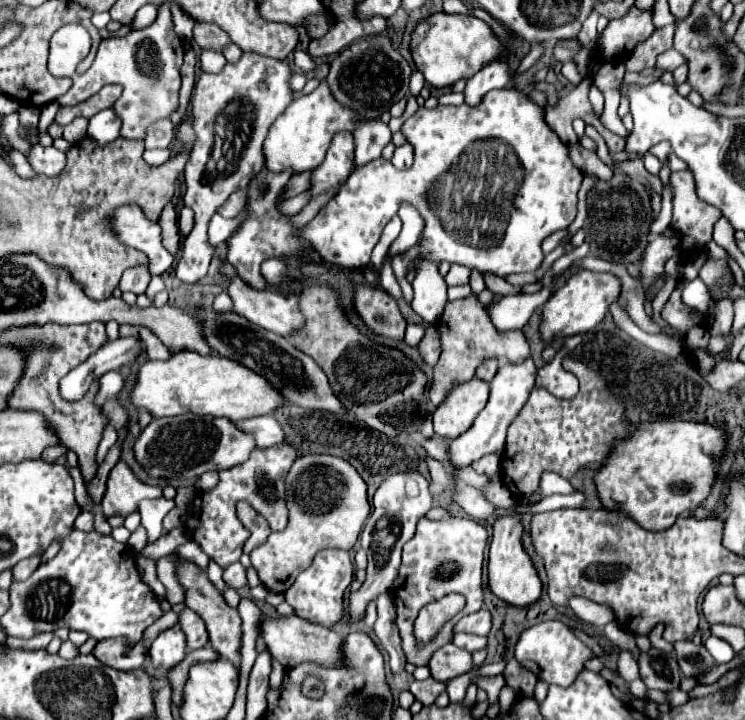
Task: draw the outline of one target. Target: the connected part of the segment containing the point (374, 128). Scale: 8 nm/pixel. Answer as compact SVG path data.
M381 120L377 122L365 122L361 130L357 130L355 138L355 168L361 168L369 164L371 160L377 160L381 156L381 150L391 142L393 132L389 126Z

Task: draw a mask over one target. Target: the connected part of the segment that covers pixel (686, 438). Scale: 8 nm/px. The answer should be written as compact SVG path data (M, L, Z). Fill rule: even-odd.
M655 422L635 428L625 442L617 442L613 456L595 476L597 490L607 510L631 514L649 530L667 530L681 514L691 514L711 496L721 470L717 460L725 458L729 432L707 422Z

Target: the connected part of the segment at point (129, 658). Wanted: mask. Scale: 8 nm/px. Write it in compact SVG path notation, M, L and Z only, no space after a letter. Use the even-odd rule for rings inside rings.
M109 638L97 642L93 654L107 666L115 670L135 670L141 668L145 662L145 644L143 640L135 646L129 646L127 638Z

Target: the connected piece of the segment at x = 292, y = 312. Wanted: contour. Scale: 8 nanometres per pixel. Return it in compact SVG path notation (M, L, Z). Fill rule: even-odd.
M221 260L221 274L227 278L227 294L233 300L233 310L237 314L249 318L249 322L253 322L265 330L271 330L275 334L281 334L281 336L287 336L293 328L301 326L301 314L297 310L297 296L295 294L281 296L271 290L253 290L249 286L245 286L245 282L239 278L237 270L227 260Z

